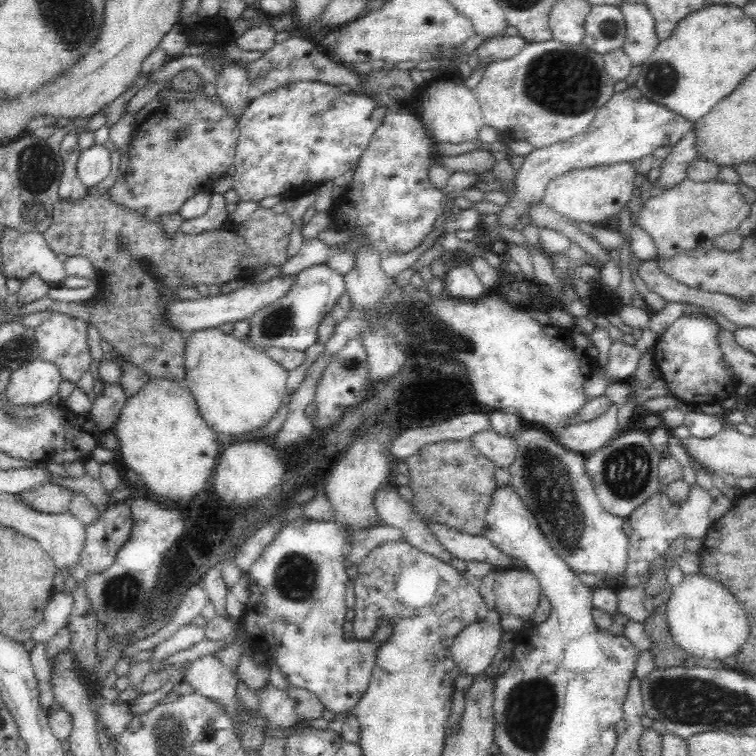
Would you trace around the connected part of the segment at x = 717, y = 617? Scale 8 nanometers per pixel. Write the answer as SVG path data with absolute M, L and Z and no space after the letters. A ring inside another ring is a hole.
M702 573L684 574L682 582L678 586L670 587L670 589L670 596L664 604L668 628L676 644L688 654L692 654L692 656L700 659L719 661L721 658L734 656L747 641L749 623L746 618L746 611L742 608L739 600L736 600L736 597L724 587L724 584Z

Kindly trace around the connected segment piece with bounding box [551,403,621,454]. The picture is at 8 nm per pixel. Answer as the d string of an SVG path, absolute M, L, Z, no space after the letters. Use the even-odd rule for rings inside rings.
M612 403L604 414L580 424L568 425L551 433L560 447L580 454L601 450L621 432L617 412L621 404Z

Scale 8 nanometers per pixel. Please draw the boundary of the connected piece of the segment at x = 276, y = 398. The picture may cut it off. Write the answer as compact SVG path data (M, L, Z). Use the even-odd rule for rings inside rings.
M219 327L184 332L184 386L194 395L203 419L218 435L242 436L265 425L275 416L286 394L288 371L274 362L263 350L248 345L243 338L224 333Z

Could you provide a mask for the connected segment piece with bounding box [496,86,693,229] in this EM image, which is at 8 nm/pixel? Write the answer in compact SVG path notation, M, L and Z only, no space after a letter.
M634 86L615 93L603 108L598 108L589 127L571 139L547 147L533 149L514 178L514 192L508 194L508 202L498 213L498 225L513 228L519 218L527 213L530 205L545 196L548 181L569 170L598 165L632 162L648 156L655 148L676 144L687 132L693 130L692 121L682 115L649 100Z

